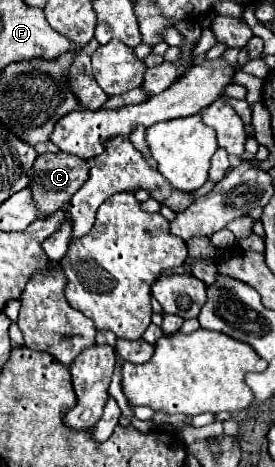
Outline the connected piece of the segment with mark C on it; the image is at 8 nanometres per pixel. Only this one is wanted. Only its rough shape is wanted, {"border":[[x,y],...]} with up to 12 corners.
{"border":[[38,155],[30,187],[42,213],[70,203],[88,181],[88,161]]}

